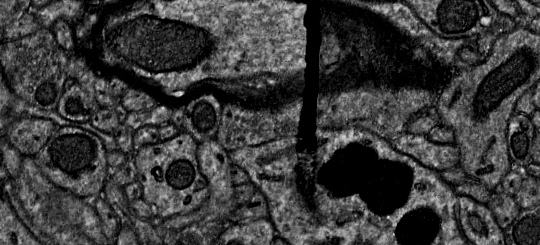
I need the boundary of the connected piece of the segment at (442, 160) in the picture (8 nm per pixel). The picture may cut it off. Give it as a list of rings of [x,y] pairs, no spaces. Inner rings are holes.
[[[404,132],[390,141],[400,153],[411,156],[420,164],[437,172],[459,165],[460,151],[455,144],[437,144],[425,135]]]

